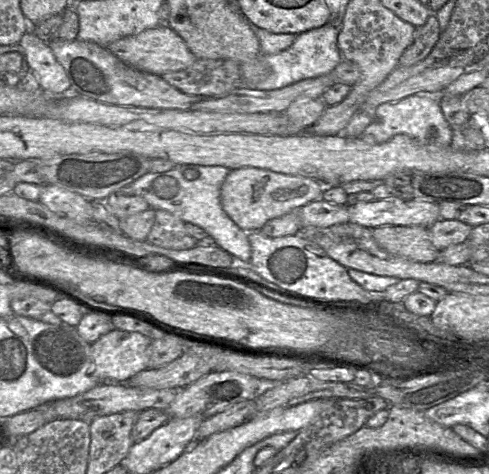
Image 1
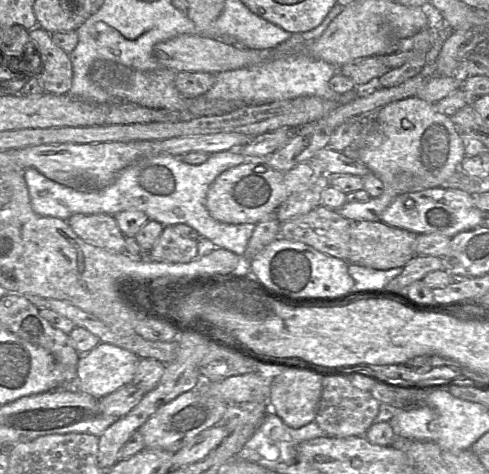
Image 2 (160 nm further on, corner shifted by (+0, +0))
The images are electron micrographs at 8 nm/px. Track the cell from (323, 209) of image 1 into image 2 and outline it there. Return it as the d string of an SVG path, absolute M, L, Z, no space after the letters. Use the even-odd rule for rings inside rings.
M418 97L392 102L376 112L373 131L370 131L366 145L359 150L358 158L358 161L367 166L383 183L383 193L379 197L370 198L367 202L345 203L336 211L339 215L351 221L379 221L383 211L397 196L440 187L443 182L460 169L464 158L463 143L451 117L437 112L432 104Z

